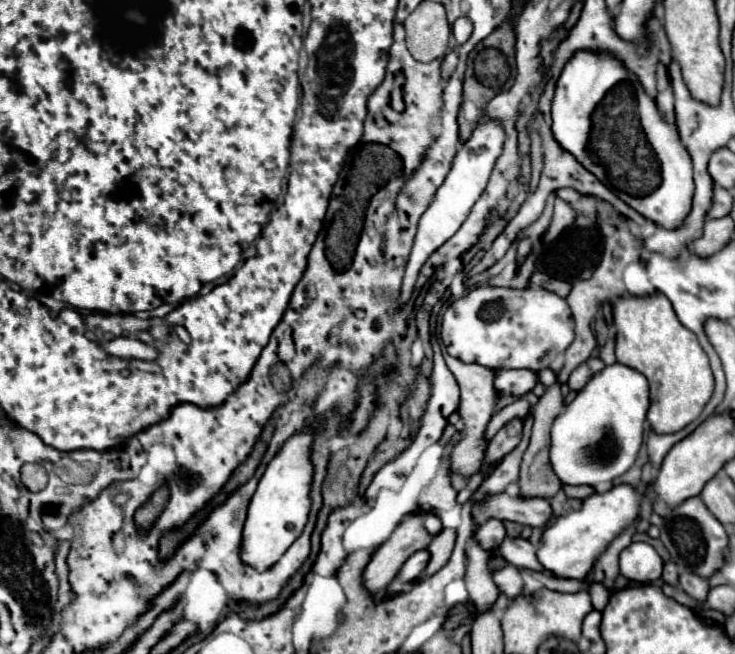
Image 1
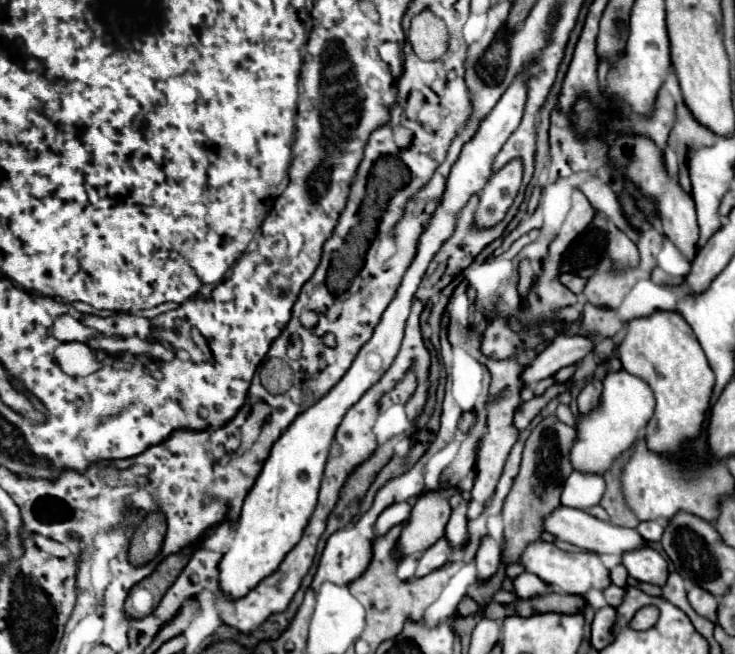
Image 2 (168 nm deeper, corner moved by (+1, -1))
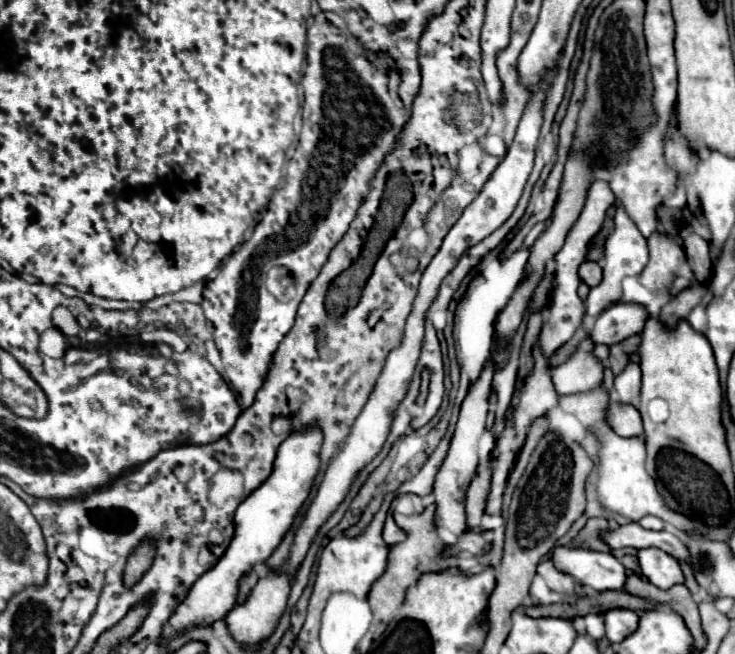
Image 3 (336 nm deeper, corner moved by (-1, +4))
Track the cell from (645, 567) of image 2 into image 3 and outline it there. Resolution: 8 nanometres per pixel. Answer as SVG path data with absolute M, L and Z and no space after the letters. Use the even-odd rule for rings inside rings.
M649 547L649 549L641 549L637 553L637 559L639 559L641 573L645 575L645 579L657 585L659 589L669 589L677 583L683 583L681 567L677 559L671 557L669 553Z

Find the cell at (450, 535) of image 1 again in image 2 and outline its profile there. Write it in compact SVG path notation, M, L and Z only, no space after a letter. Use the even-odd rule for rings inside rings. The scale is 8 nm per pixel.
M461 498L459 504L453 508L447 530L445 530L445 538L451 542L453 550L461 548L467 540L469 540L469 532L467 532L467 498Z

